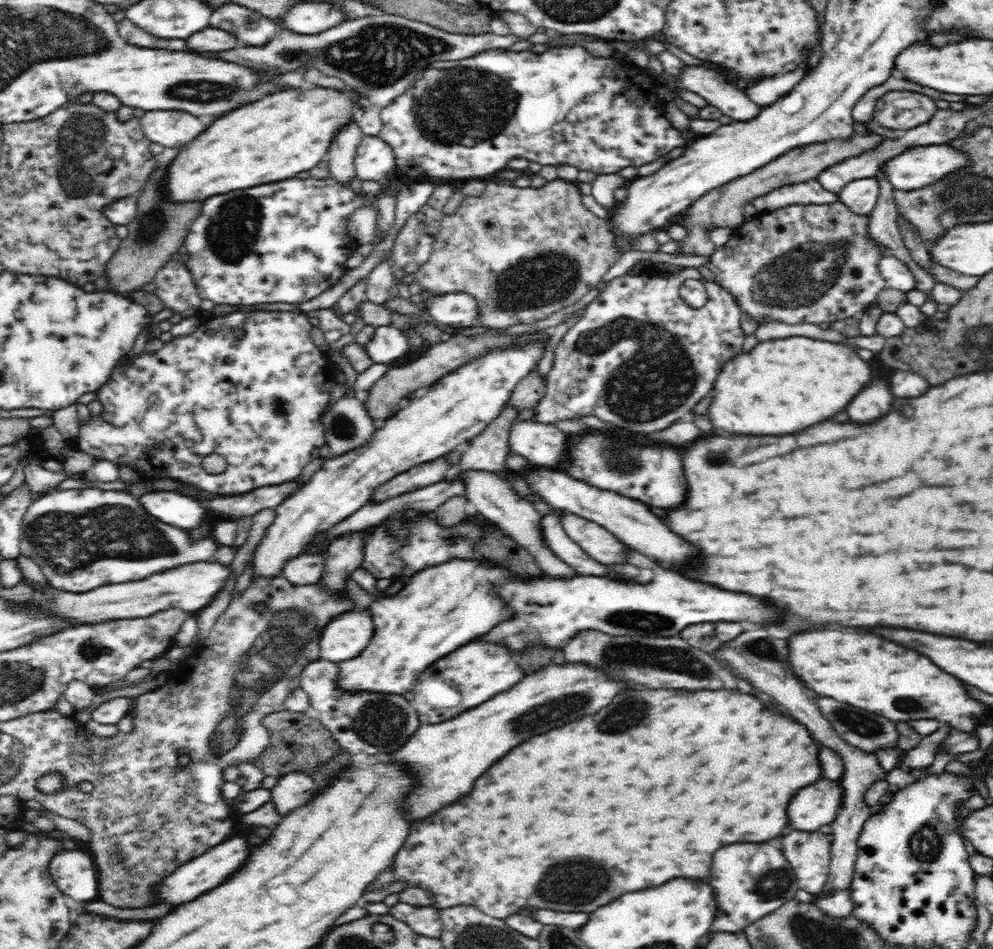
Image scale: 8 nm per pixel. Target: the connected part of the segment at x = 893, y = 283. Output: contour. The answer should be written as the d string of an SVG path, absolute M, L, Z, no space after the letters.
M884 255L879 261L879 274L886 288L892 288L905 293L916 290L914 275L899 258L894 255Z

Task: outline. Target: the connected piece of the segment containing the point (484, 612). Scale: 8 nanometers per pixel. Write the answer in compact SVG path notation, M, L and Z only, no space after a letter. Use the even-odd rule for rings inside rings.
M448 560L436 566L422 568L412 574L410 582L394 596L388 596L378 589L377 578L365 568L356 568L351 572L353 578L371 596L371 603L368 606L372 620L374 620L374 636L368 643L366 650L363 650L358 658L348 660L346 664L340 664L340 680L338 685L346 692L380 692L386 694L402 695L404 692L412 691L412 686L418 680L418 676L436 660L444 658L446 654L454 652L456 648L468 644L476 636L486 634L504 618L510 618L512 612L504 604L500 604L500 596L496 594L498 584L512 580L512 572L502 570L500 566L488 566L480 560Z

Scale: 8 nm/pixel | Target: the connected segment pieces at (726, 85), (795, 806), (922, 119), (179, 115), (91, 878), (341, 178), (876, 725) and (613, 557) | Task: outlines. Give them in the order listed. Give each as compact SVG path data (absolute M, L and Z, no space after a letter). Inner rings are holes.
M686 66L677 76L683 86L699 94L708 104L717 106L733 121L752 120L763 109L762 106L754 104L737 85L729 82L723 73L702 67Z
M818 780L812 786L806 786L794 794L788 806L788 818L790 818L790 828L794 830L806 830L814 832L819 830L824 824L831 824L836 820L836 816L842 809L843 792L838 782L834 780Z
M892 91L876 102L874 122L893 130L908 130L928 122L938 110L936 101L914 91Z
M146 111L139 119L146 138L168 148L190 142L204 132L200 118L184 111Z
M62 851L49 862L49 871L66 896L85 903L98 899L99 871L89 855Z
M357 118L348 120L330 140L328 152L326 152L326 165L329 168L330 176L342 185L349 185L350 180L357 176L354 159L358 145L364 138L362 129L357 123Z
M818 698L816 706L842 740L864 752L874 753L880 746L897 744L896 726L884 716L830 698Z
M566 513L566 516L562 518L562 524L564 524L568 536L598 562L626 564L626 558L624 558L626 544L622 544L616 536L606 532L602 526L570 513Z

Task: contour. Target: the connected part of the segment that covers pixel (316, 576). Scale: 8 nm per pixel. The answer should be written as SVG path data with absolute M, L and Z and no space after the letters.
M304 552L283 568L283 576L294 585L316 584L324 573L325 557L316 552Z

